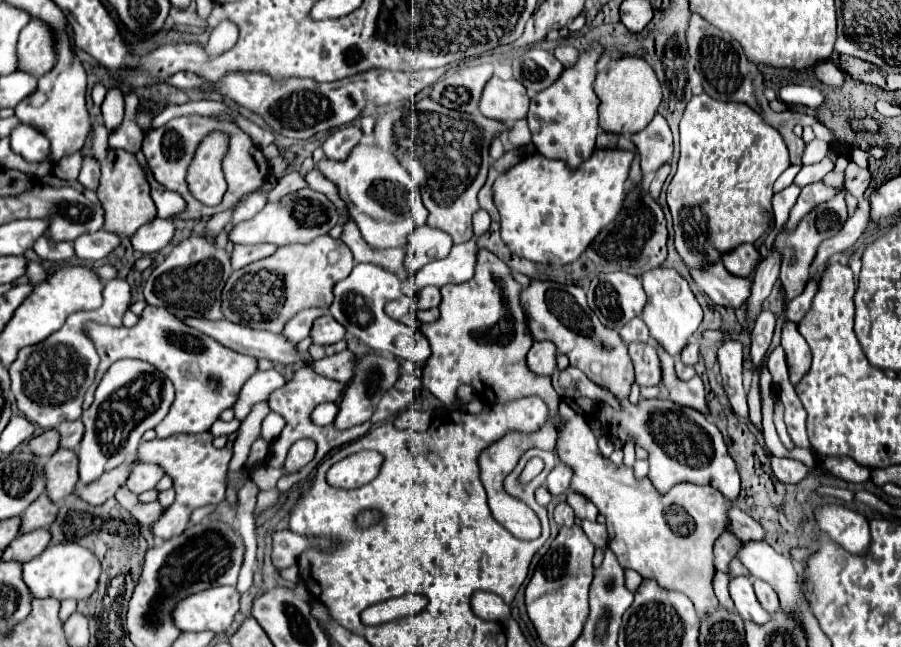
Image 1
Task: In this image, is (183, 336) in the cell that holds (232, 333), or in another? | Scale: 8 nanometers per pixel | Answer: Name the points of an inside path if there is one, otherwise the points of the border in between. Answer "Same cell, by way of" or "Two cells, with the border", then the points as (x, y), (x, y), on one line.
Two cells, with the border (179, 317), (186, 326), (203, 332), (206, 336), (210, 336), (210, 338), (217, 340), (220, 344), (240, 354), (253, 356), (258, 359)

